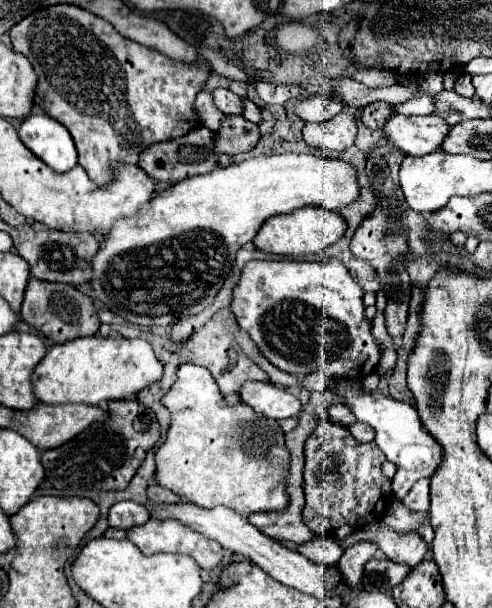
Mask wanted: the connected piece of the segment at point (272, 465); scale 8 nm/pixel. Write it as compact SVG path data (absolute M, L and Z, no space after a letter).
M182 364L176 370L178 380L164 396L164 406L172 414L172 426L166 442L156 452L156 482L182 500L198 504L202 508L226 506L236 510L240 516L256 512L282 512L286 510L290 496L286 492L286 480L290 474L290 452L284 444L284 434L278 422L260 418L250 406L236 404L228 406L210 376L208 370L194 364Z

